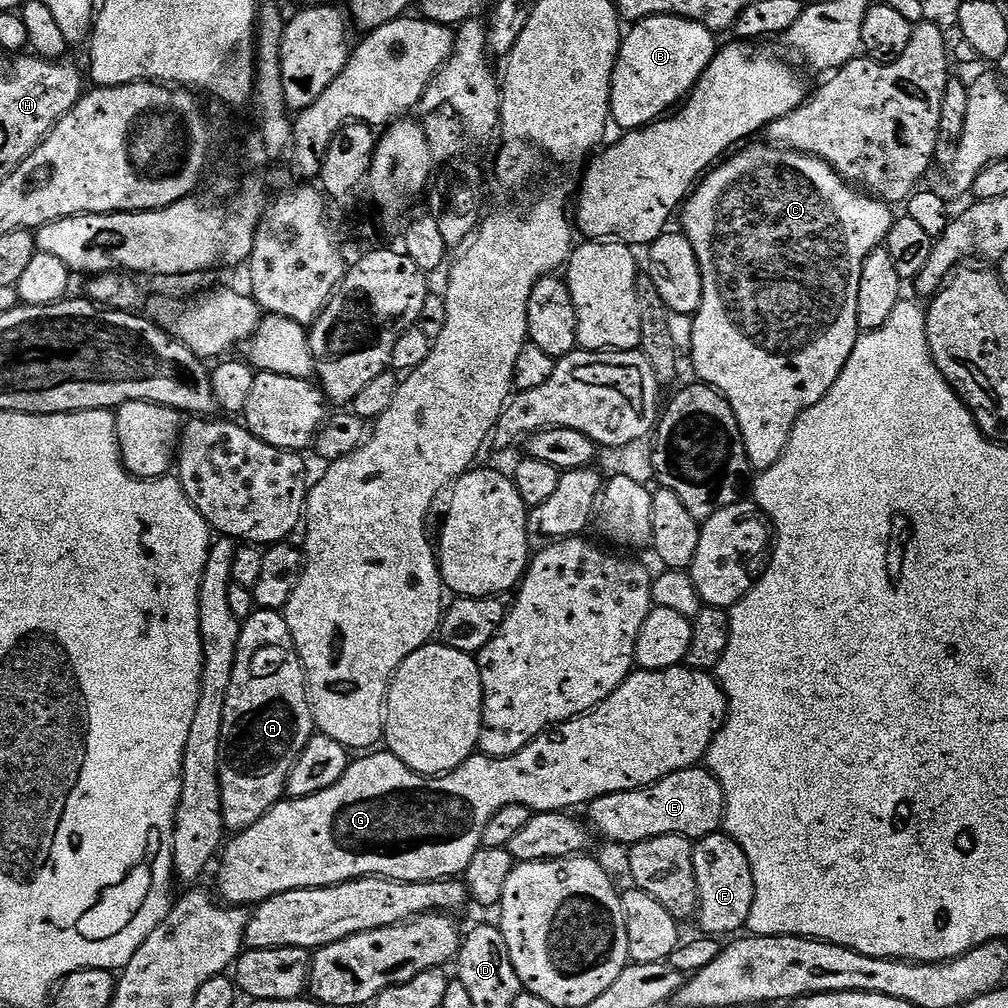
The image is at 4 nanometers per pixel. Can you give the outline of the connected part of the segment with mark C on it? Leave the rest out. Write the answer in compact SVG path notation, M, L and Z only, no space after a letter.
M768 142L756 143L749 143L733 151L697 183L682 205L682 231L690 246L694 246L694 254L698 254L698 264L702 270L702 306L692 317L693 344L690 359L692 368L696 371L695 379L716 389L730 402L734 418L738 418L738 426L742 430L742 442L746 446L749 465L753 469L763 470L774 466L774 462L782 458L796 419L807 408L822 402L830 386L834 386L838 378L843 376L846 362L851 360L856 341L862 335L858 326L858 286L862 282L862 262L866 262L868 255L887 241L894 213L884 201L857 190L847 180L843 180L826 161L805 152L795 152L793 148L773 146Z

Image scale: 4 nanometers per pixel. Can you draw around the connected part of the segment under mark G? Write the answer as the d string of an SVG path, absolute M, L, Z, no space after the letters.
M687 666L667 668L657 672L636 670L625 678L622 686L618 686L618 690L614 690L614 694L607 696L592 711L585 712L583 716L575 716L573 720L566 720L562 724L557 724L541 732L525 748L509 756L474 754L453 772L445 772L443 776L419 776L416 772L410 771L394 753L387 750L376 750L371 754L361 755L364 756L361 760L353 759L349 763L346 774L342 774L342 778L338 778L338 782L334 782L334 786L330 786L330 790L322 790L310 798L301 800L281 799L280 803L275 804L266 815L258 818L258 822L254 822L254 826L235 833L223 845L222 855L218 860L220 873L216 876L216 884L220 887L219 899L229 906L255 906L261 904L269 896L277 896L295 888L329 888L335 884L344 884L348 880L361 880L364 876L382 876L385 880L401 880L404 884L459 877L466 870L466 866L470 866L470 858L474 858L476 851L482 847L482 830L486 830L486 822L490 822L490 818L494 818L494 814L498 814L498 810L502 810L502 806L521 804L531 808L533 813L564 812L565 810L576 810L572 808L578 807L579 804L587 806L599 796L615 792L629 792L635 788L646 788L649 784L658 782L678 770L697 767L707 757L712 739L720 732L727 716L728 699L724 697L720 681L712 672L699 672L697 668Z

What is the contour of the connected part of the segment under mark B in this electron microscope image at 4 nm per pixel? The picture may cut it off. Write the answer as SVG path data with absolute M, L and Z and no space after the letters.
M648 16L645 20L637 20L627 29L626 35L620 41L620 53L612 75L610 90L610 120L620 130L635 130L647 128L655 124L669 110L675 109L698 83L700 76L710 66L717 54L717 37L706 26L681 16Z

